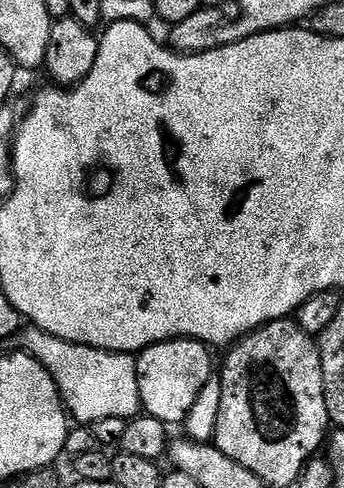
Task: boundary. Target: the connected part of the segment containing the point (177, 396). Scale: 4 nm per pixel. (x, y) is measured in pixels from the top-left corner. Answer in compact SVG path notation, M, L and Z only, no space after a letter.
M171 338L169 342L159 342L139 351L135 360L143 413L166 424L183 423L190 408L194 408L194 400L202 396L202 388L206 388L213 381L212 354L209 347L192 338Z

